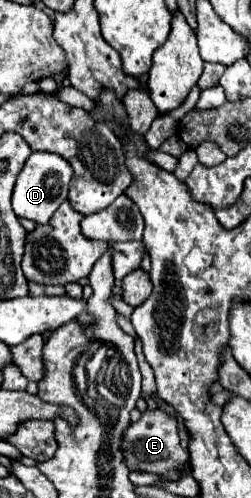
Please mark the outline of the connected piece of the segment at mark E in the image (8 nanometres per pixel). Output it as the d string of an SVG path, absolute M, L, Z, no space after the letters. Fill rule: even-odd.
M161 409L145 411L137 423L131 423L127 427L127 433L123 437L123 455L131 471L141 469L147 473L159 473L171 481L179 479L179 467L189 461L189 453L179 443L177 419L173 415L163 413Z

